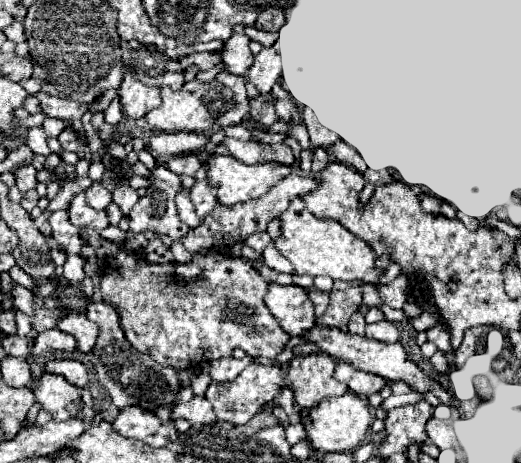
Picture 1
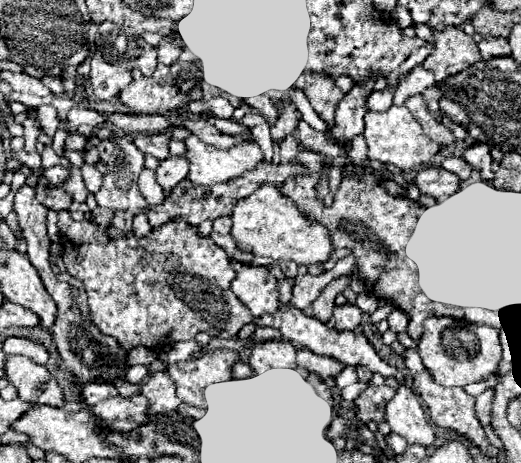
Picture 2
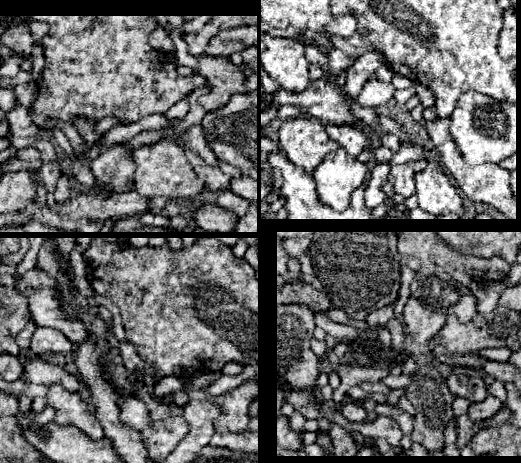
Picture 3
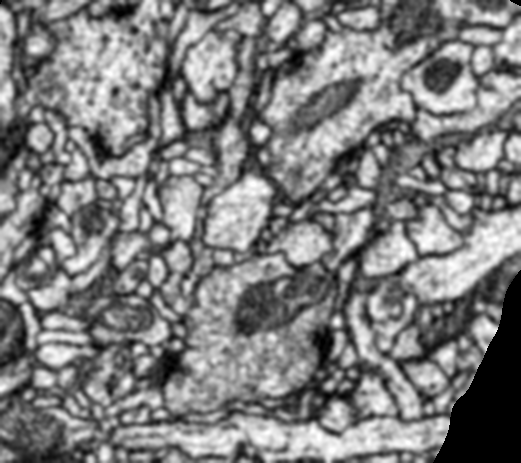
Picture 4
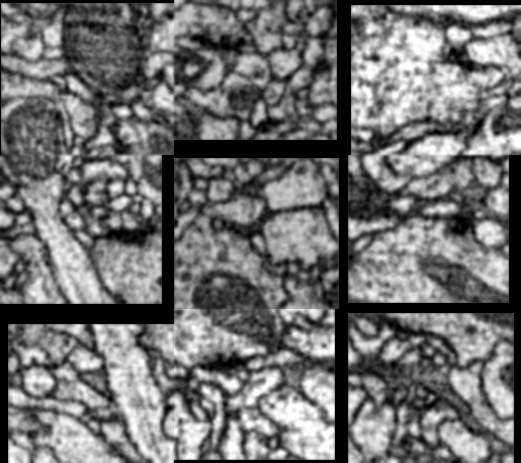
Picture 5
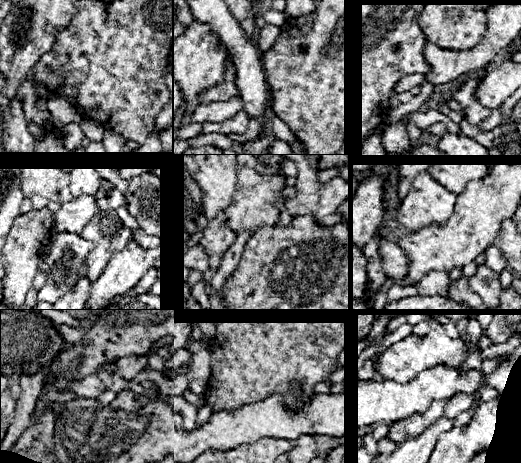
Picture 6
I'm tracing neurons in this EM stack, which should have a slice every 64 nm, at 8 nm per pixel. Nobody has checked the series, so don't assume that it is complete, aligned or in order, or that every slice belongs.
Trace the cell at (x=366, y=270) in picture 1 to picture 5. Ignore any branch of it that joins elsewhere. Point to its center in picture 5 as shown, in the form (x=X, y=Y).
(x=301, y=236)

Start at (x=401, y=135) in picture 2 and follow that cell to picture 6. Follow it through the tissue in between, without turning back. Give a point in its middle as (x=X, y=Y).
(x=196, y=60)

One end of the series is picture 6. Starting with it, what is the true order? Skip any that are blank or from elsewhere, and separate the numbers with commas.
6, 5, 4, 3, 2, 1

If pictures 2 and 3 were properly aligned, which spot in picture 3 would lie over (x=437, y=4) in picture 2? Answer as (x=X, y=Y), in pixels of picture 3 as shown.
(x=208, y=41)

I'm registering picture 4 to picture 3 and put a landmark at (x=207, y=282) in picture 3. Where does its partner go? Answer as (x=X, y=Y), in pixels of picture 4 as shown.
(x=246, y=304)

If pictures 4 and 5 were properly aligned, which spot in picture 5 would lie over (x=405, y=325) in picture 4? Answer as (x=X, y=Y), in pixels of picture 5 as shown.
(x=268, y=436)

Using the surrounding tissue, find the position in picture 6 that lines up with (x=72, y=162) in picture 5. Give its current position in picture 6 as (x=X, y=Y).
(x=137, y=390)

